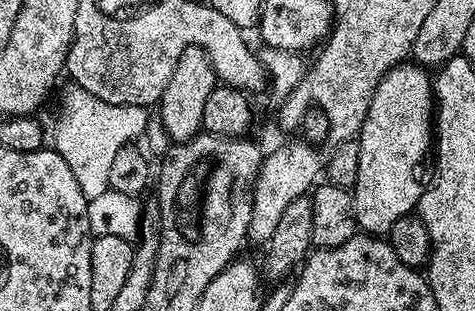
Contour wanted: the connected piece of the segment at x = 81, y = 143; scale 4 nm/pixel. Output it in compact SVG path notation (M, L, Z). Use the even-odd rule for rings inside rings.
M74 82L67 86L60 95L64 104L56 119L54 150L60 154L62 161L66 161L66 165L70 165L70 173L74 173L78 189L82 189L88 200L102 197L102 193L110 190L108 178L114 157L123 147L137 142L136 138L148 127L150 111L142 105L110 105L110 101L102 101L94 97L94 93L86 93L86 89Z

